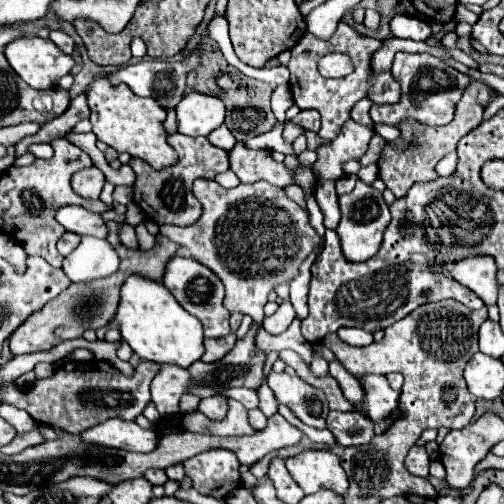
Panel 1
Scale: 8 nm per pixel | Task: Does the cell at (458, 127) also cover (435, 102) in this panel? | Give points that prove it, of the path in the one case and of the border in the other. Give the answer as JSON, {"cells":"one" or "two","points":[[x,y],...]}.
{"cells":"two","points":[[417,123],[425,125],[426,127],[448,124],[454,118],[454,113],[457,104],[461,101],[463,92]]}

